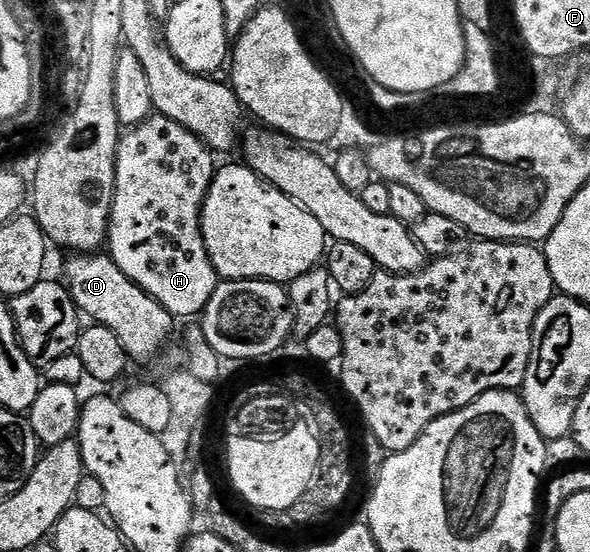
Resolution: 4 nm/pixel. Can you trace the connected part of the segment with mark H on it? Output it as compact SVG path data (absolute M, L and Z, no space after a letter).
M153 114L147 120L143 120L141 124L136 125L135 128L125 131L120 137L120 145L116 151L116 189L112 199L112 213L108 219L107 255L111 256L118 266L118 270L122 270L122 274L126 274L126 278L130 278L138 286L142 286L142 290L146 290L146 294L150 294L158 303L166 306L166 310L173 318L180 318L180 316L199 317L210 302L218 283L216 271L210 262L210 254L206 250L206 242L202 238L202 226L200 225L204 199L210 190L212 180L216 177L218 167L217 161L214 162L212 159L214 159L214 153L207 144L202 143L194 134L190 134L190 130L178 126L178 122L159 114Z

